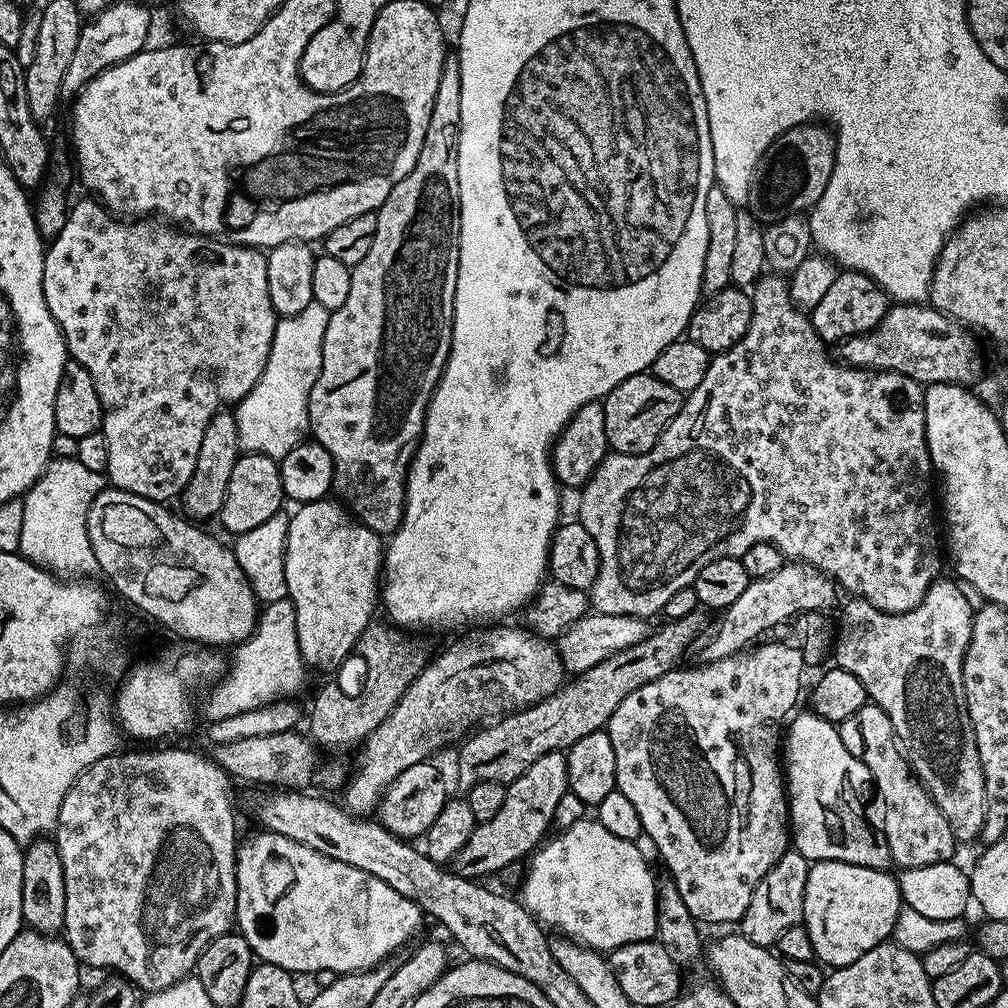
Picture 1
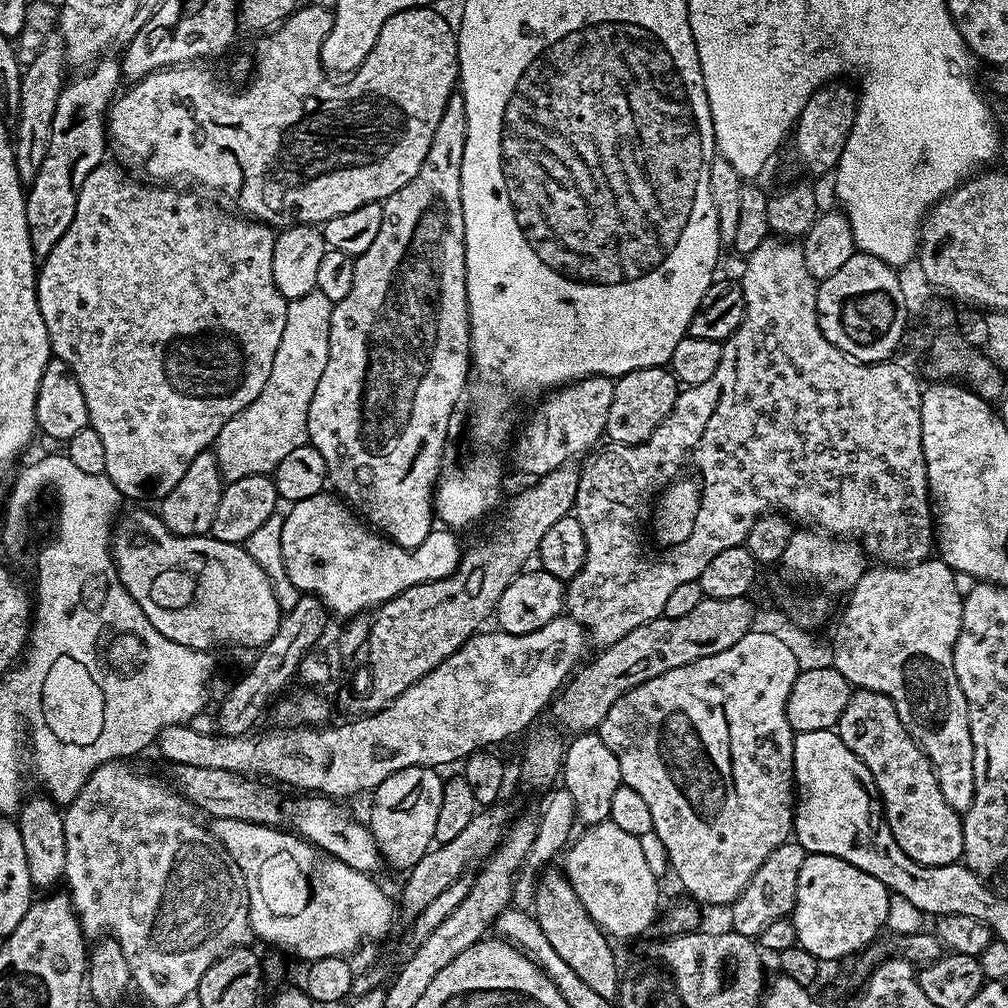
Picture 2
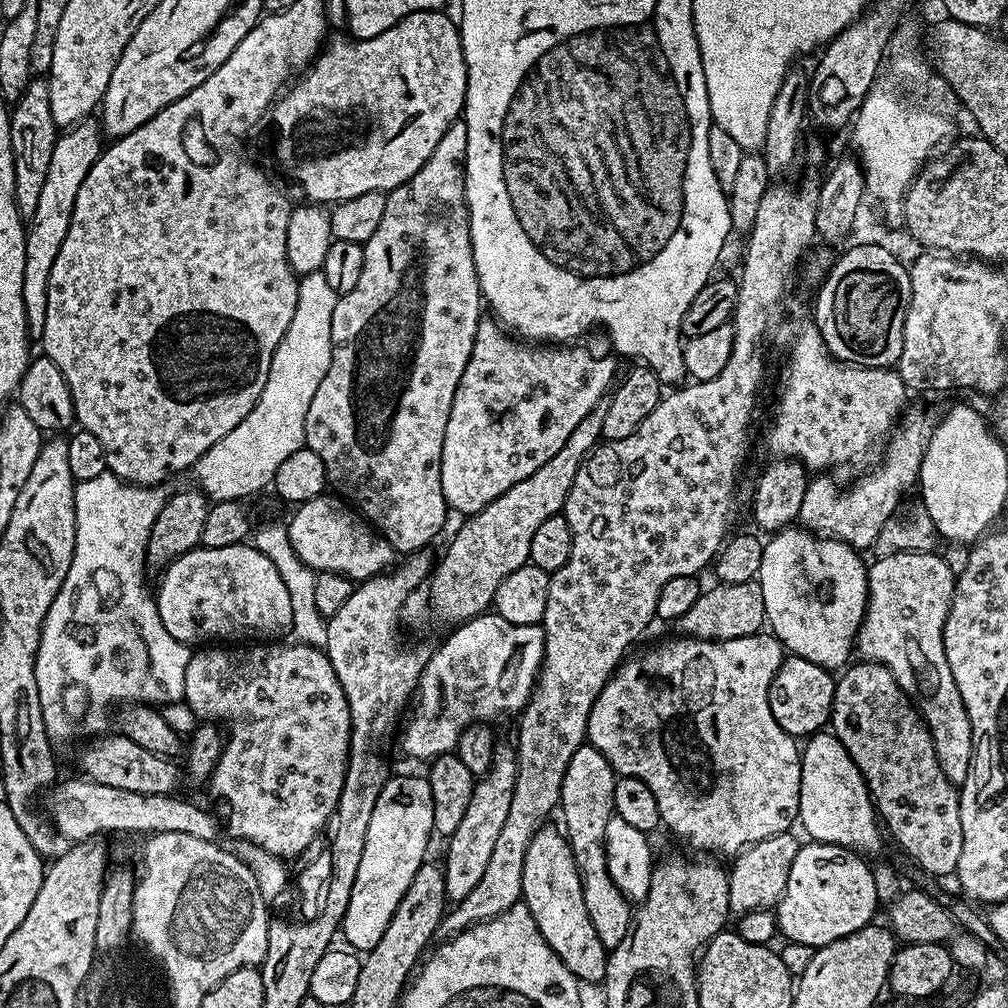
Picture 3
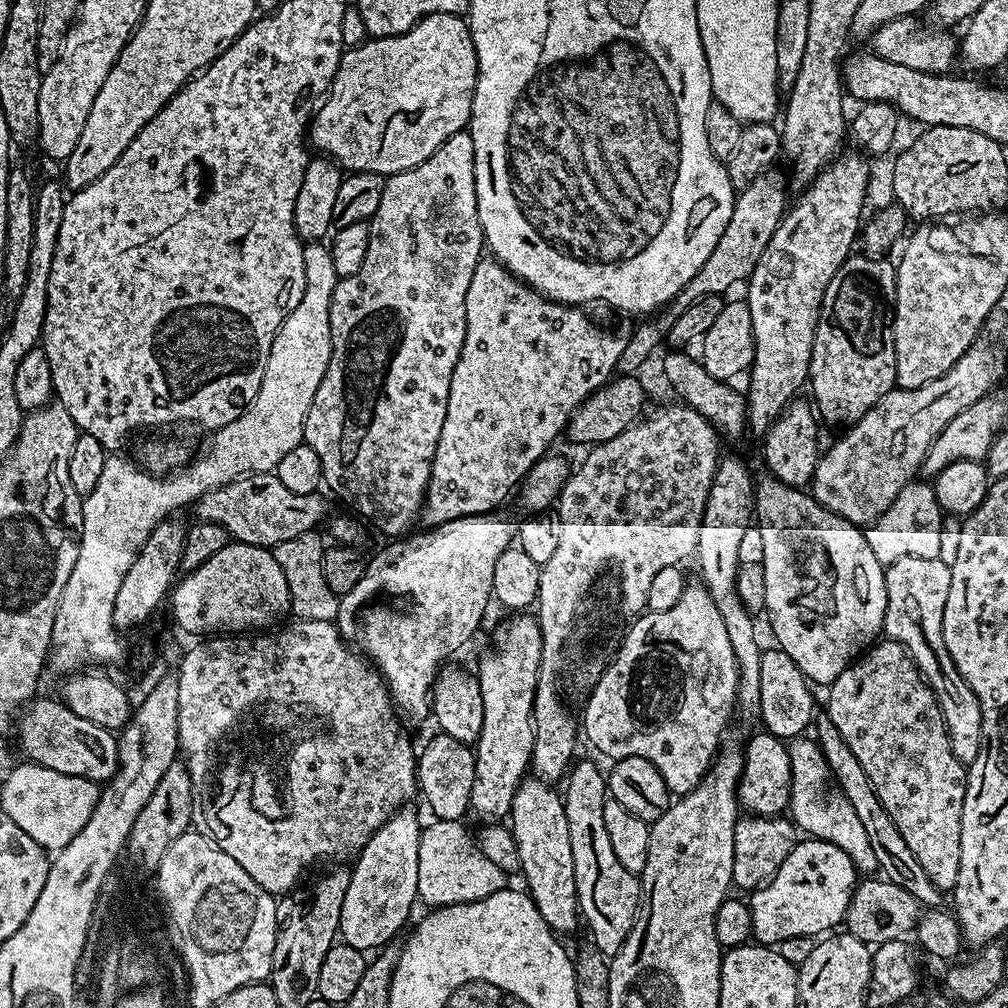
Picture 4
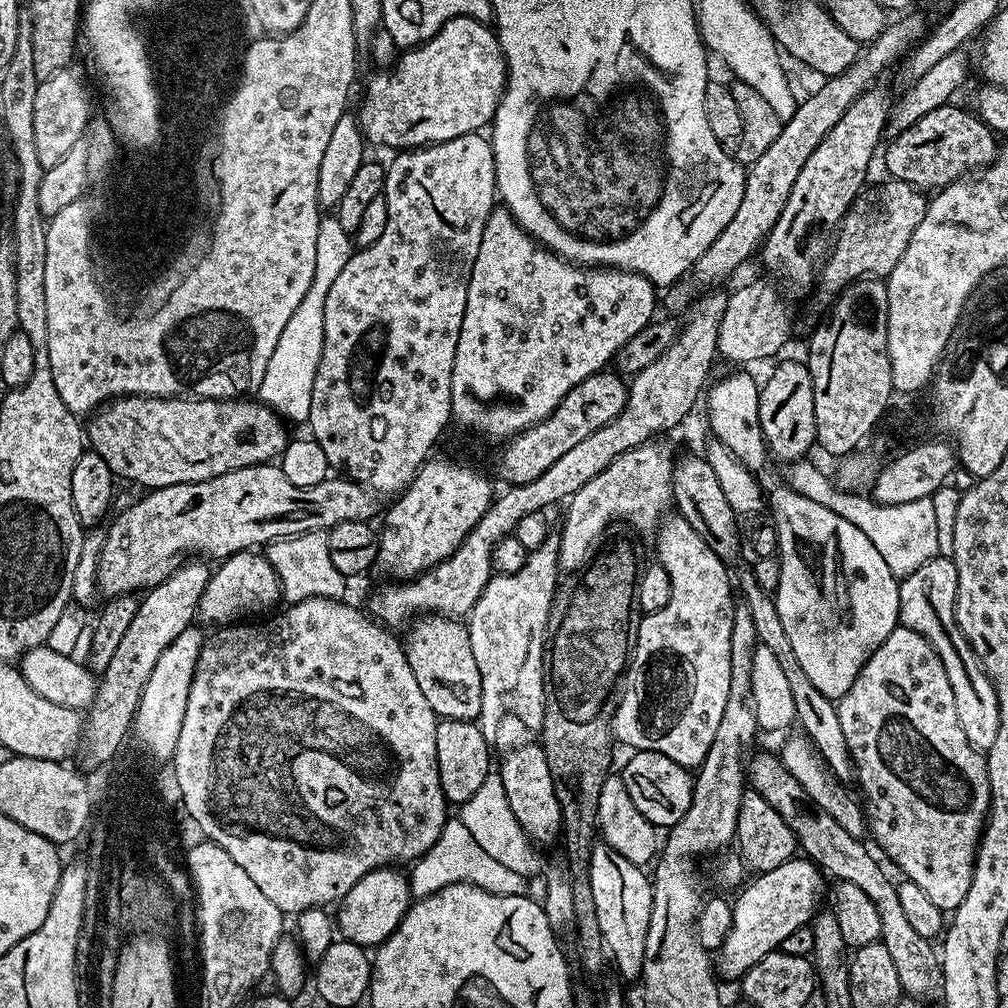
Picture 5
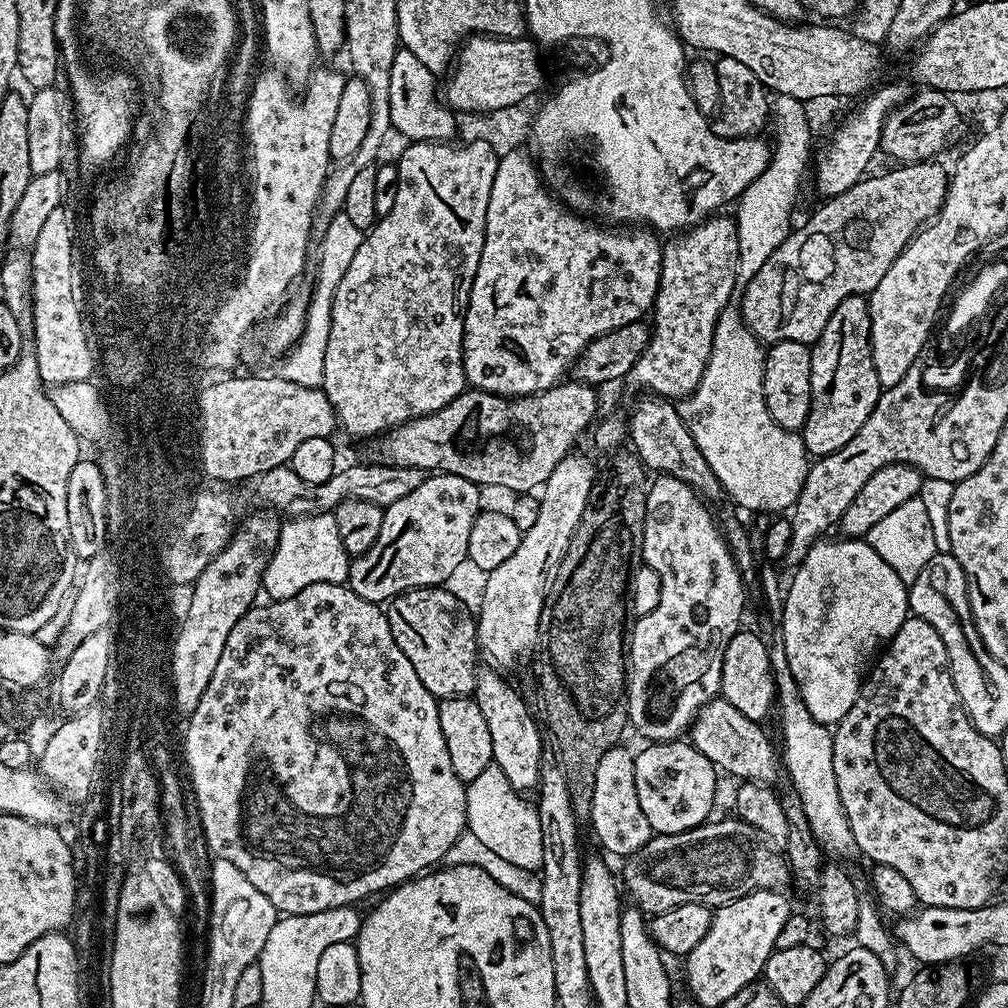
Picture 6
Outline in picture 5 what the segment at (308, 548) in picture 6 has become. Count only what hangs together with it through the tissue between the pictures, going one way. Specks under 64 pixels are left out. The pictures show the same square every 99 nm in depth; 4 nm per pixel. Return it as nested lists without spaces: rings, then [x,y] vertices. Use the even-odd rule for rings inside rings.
[[[303,532],[297,536],[281,536],[267,545],[266,555],[280,583],[281,597],[288,604],[297,604],[306,598],[330,598],[339,600],[345,594],[346,577],[330,559],[330,546],[324,532]]]

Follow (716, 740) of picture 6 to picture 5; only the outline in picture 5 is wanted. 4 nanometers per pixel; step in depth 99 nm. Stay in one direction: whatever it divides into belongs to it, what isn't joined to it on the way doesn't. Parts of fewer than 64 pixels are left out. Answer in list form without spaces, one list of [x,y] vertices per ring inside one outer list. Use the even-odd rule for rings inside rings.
[[[760,752],[747,761],[746,772],[750,777],[751,791],[762,794],[778,814],[782,814],[782,822],[790,826],[796,836],[799,851],[811,860],[821,873],[833,876],[833,881],[854,882],[858,890],[863,890],[872,899],[878,910],[878,918],[882,918],[880,940],[893,958],[894,967],[898,970],[898,980],[905,997],[912,997],[917,1002],[932,1000],[941,995],[944,990],[944,975],[940,965],[940,956],[932,947],[933,941],[922,938],[910,927],[906,913],[902,911],[902,902],[898,902],[896,884],[884,877],[880,864],[868,853],[863,839],[851,836],[834,820],[834,818],[813,805],[808,799],[806,790],[799,784],[783,764],[779,755]]]

